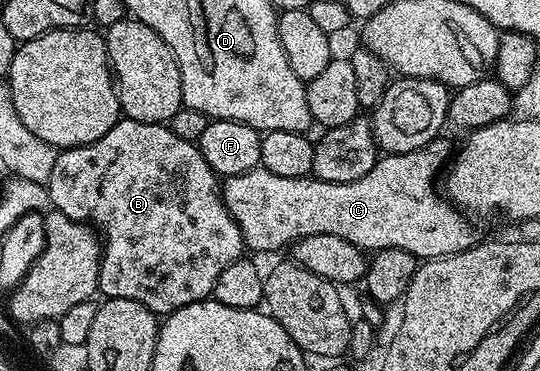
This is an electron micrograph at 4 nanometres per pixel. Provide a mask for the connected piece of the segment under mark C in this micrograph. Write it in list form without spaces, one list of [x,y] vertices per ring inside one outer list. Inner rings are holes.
[[[439,136],[428,145],[416,148],[412,152],[379,157],[372,172],[368,172],[368,176],[360,176],[360,180],[352,180],[348,184],[321,182],[319,178],[313,176],[305,178],[276,176],[259,168],[250,170],[247,174],[225,179],[220,186],[220,197],[232,220],[240,228],[247,251],[282,250],[285,246],[287,249],[308,236],[340,236],[340,240],[356,244],[363,252],[403,250],[412,252],[412,256],[420,260],[459,254],[469,246],[475,245],[473,226],[475,223],[453,202],[443,197],[439,187],[438,190],[434,187],[434,181],[437,178],[439,181],[440,171],[447,165],[452,154],[452,146],[450,150],[444,138]]]

